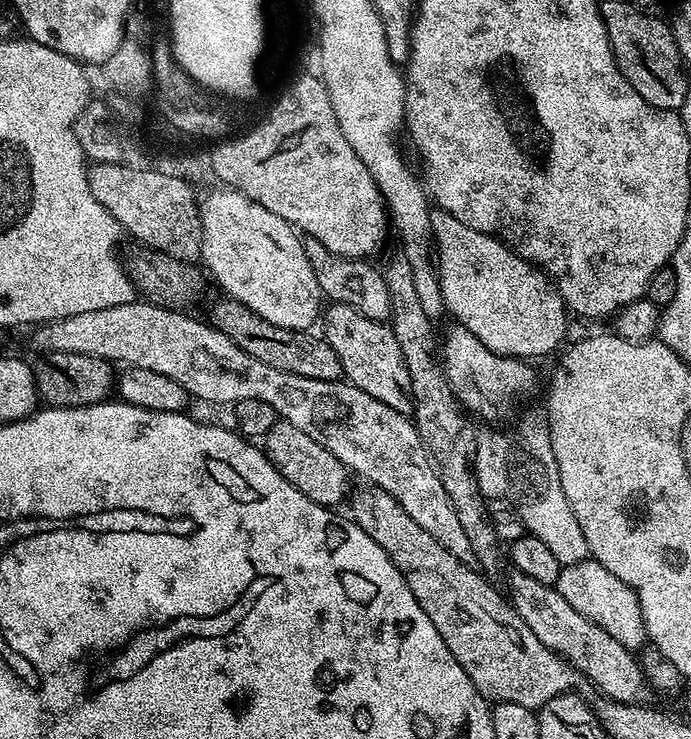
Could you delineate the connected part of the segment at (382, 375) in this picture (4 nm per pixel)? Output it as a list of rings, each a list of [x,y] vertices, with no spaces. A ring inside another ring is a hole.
[[[329,303],[322,312],[322,324],[324,320],[323,339],[338,354],[341,373],[346,377],[347,383],[353,384],[358,390],[370,394],[370,398],[378,398],[378,402],[386,402],[394,410],[405,414],[413,411],[412,383],[410,382],[410,370],[406,368],[406,362],[402,356],[402,346],[398,346],[398,338],[392,332],[387,323],[366,318],[360,312],[356,312],[345,304]]]

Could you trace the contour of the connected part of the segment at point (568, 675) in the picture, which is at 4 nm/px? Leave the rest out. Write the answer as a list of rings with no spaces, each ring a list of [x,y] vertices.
[[[371,486],[365,489],[351,497],[351,519],[366,530],[366,534],[386,550],[394,566],[398,566],[414,598],[442,634],[447,649],[458,658],[458,666],[466,670],[470,682],[474,682],[485,700],[496,704],[514,702],[539,710],[550,698],[577,687],[577,673],[556,652],[534,638],[534,630],[526,626],[519,612],[503,595],[500,597],[498,589],[487,584],[489,581],[475,567],[468,568],[472,566],[438,546],[390,494]]]

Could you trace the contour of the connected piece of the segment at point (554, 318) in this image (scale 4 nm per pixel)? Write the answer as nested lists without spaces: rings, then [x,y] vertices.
[[[430,211],[430,230],[443,307],[450,315],[457,316],[456,320],[470,329],[483,346],[496,355],[531,358],[546,356],[563,342],[570,313],[555,283],[541,269],[529,260],[523,260],[504,241],[458,222],[458,218],[449,212]]]

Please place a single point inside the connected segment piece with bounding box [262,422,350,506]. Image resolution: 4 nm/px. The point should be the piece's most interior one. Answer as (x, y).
(307, 465)

